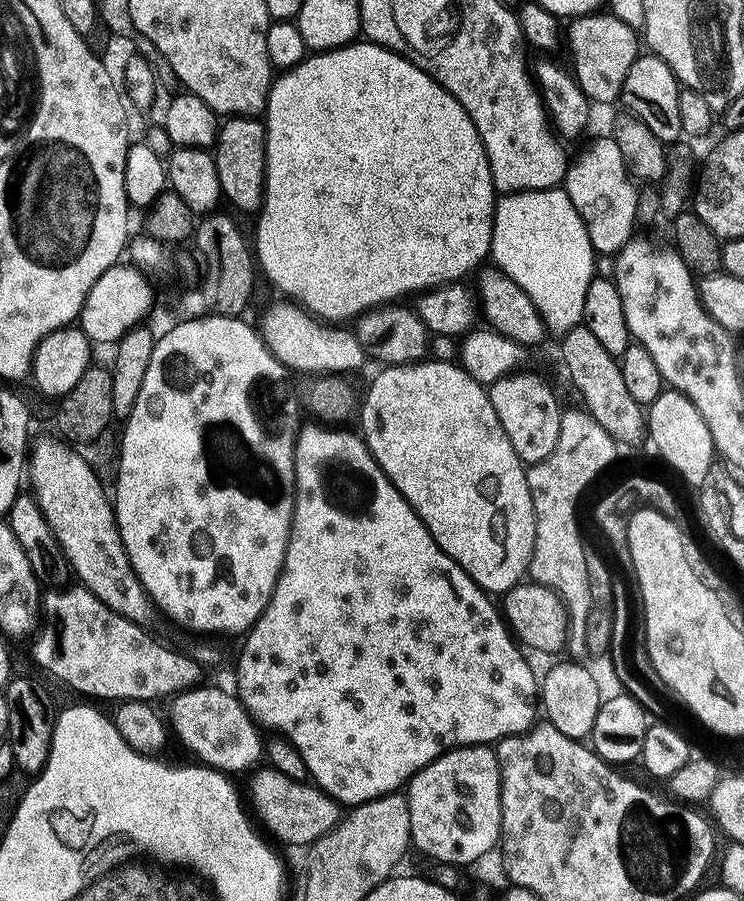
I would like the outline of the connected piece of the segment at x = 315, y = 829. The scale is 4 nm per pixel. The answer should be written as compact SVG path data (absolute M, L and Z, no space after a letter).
M264 766L261 772L254 772L251 773L252 781L248 784L248 792L252 795L250 808L254 816L256 811L255 819L259 821L262 828L264 823L263 831L273 841L281 840L292 848L308 850L340 825L342 805L326 795L315 784L288 778L271 766Z

